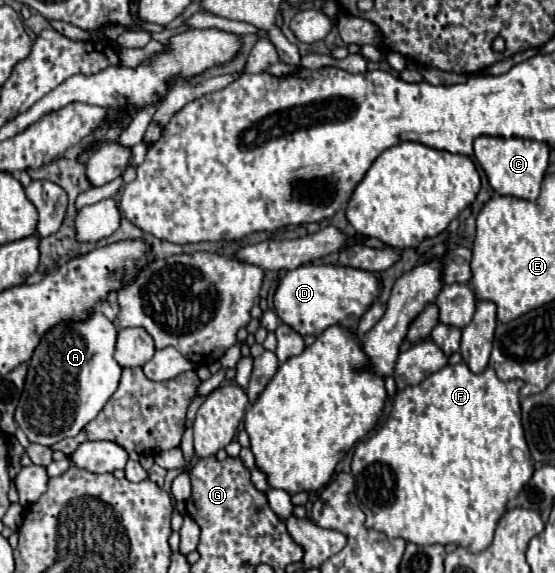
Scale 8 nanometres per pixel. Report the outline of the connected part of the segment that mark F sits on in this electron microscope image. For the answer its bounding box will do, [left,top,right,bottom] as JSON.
[351,362,533,552]

